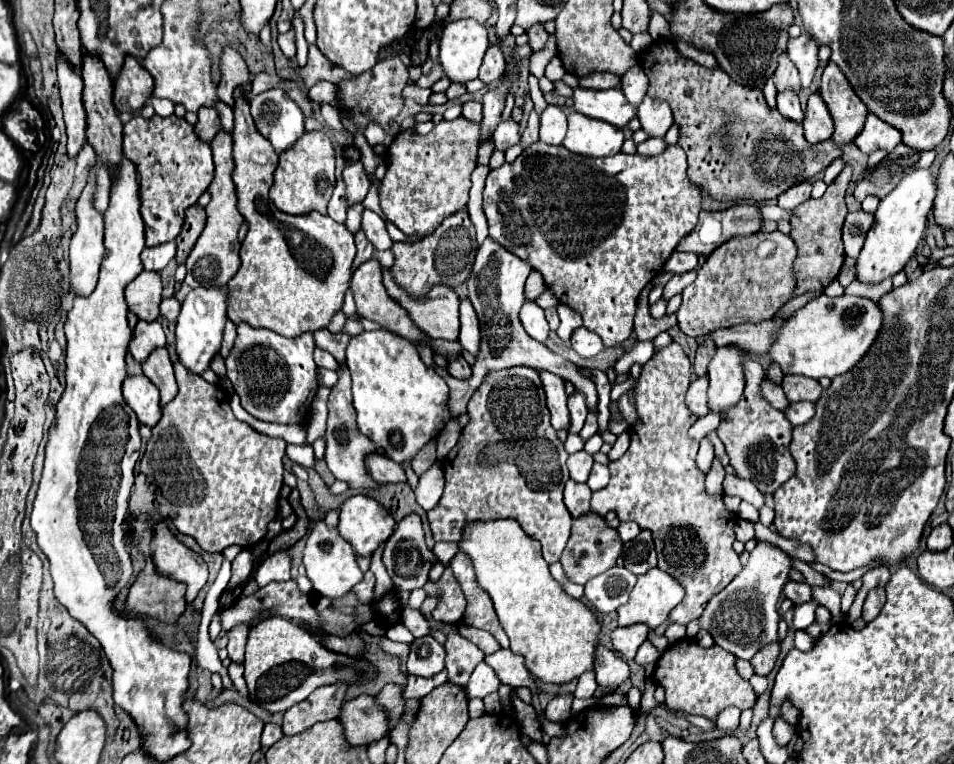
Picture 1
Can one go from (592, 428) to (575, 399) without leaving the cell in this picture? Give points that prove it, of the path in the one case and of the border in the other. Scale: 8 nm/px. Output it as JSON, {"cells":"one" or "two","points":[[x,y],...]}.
{"cells":"two","points":[[579,434],[581,432],[581,429],[583,428],[583,425],[585,424],[585,419],[587,418],[587,415],[589,414],[590,410]]}

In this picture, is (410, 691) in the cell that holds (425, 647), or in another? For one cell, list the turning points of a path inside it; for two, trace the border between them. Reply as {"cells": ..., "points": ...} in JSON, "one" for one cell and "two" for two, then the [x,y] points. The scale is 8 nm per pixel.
{"cells":"two","points":[[410,674],[419,677],[429,678],[434,677],[435,675],[438,675],[441,671],[446,670]]}

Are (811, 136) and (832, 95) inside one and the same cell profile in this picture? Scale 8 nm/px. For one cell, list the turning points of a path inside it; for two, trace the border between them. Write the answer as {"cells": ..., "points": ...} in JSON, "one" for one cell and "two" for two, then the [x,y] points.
{"cells":"two","points":[[818,92],[820,92],[834,123],[834,133],[831,139]]}

